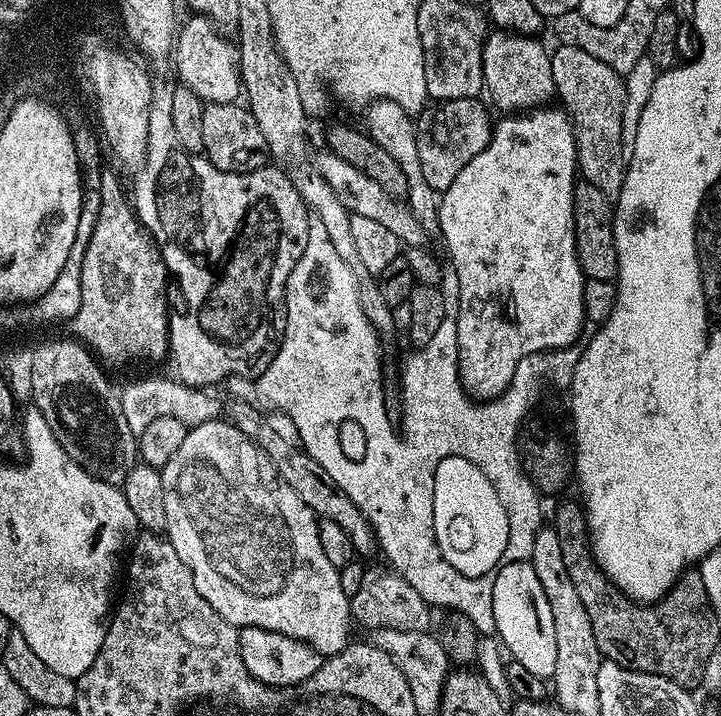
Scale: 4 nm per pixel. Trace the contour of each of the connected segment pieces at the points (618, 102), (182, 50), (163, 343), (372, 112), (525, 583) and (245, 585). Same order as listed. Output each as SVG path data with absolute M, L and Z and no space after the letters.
M560 44L557 49L552 52L556 96L572 121L579 175L592 186L598 186L602 194L615 198L622 190L626 167L626 154L622 150L622 110L626 98L624 78L610 70L606 62L598 62L594 54L578 50L578 46Z
M193 15L188 25L179 29L174 45L174 72L177 77L184 73L184 60L192 64L192 80L186 87L197 95L204 104L231 104L241 95L238 48L235 43L227 44L218 35L217 29L205 16Z
M108 170L101 171L100 174L100 209L98 210L98 222L94 222L94 234L90 234L90 242L86 246L86 254L82 258L82 306L78 306L78 314L70 321L72 328L71 335L75 337L79 343L87 346L109 369L124 368L127 364L136 364L139 360L149 360L150 363L156 364L159 360L167 361L170 353L168 350L168 318L170 315L170 307L168 308L168 296L164 291L167 290L168 284L170 288L170 273L168 265L164 262L162 248L155 244L153 233L145 228L144 223L140 221L140 217L136 214L133 201L124 193L124 188L120 185L120 180L114 173Z
M373 100L363 109L363 112L363 131L368 133L368 137L375 144L382 146L382 150L386 150L386 154L390 154L394 158L394 162L398 162L398 166L402 166L402 174L406 174L406 182L408 183L406 203L414 214L414 218L418 218L422 230L429 237L439 237L440 196L434 190L434 186L430 186L430 182L426 182L426 178L422 174L422 162L418 162L416 120L404 108L389 100Z
M531 561L512 562L496 572L491 597L495 633L508 648L510 652L508 654L538 677L549 679L558 660L554 618L551 617L550 604L542 591L542 584L538 580L538 574L535 573Z
M224 418L191 425L186 438L182 438L182 446L174 450L174 458L170 458L170 462L166 462L160 469L160 477L162 478L162 498L166 498L166 526L164 527L166 539L174 546L174 550L178 550L178 558L186 562L198 594L202 594L202 598L206 598L206 602L210 602L210 606L214 606L214 610L218 610L218 614L226 618L226 622L230 622L238 629L258 626L262 630L274 630L274 634L286 634L290 638L308 644L324 658L333 656L334 653L348 647L350 643L348 624L350 625L352 620L352 612L349 608L350 598L342 594L340 569L334 566L334 562L330 562L330 558L326 558L326 553L322 550L322 542L318 542L320 520L316 513L310 510L310 506L306 506L306 502L302 502L302 498L298 498L298 494L290 490L288 483L278 474L272 459L253 440L246 438L242 430L238 430Z

